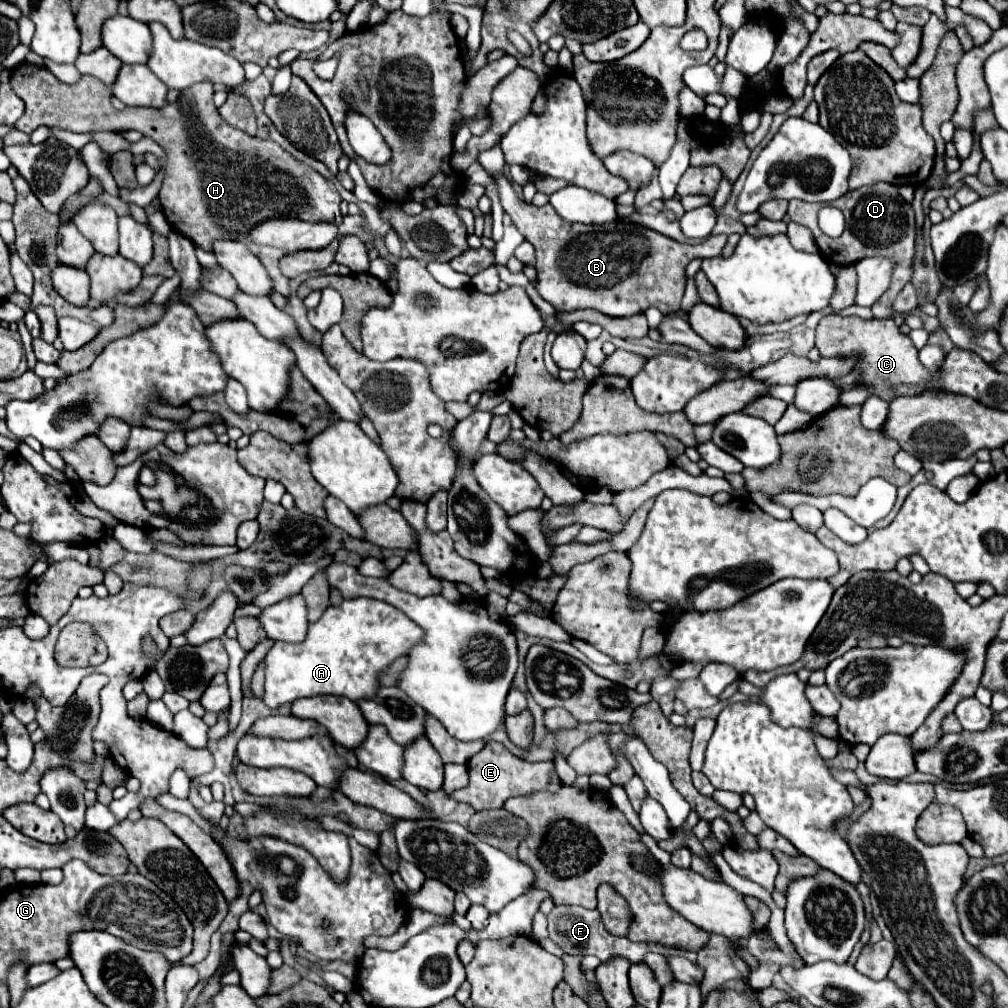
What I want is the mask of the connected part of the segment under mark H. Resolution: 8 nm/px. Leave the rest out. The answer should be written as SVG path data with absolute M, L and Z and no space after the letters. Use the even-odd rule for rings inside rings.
M25 61L15 67L11 85L27 107L25 115L15 125L23 133L31 133L39 125L63 127L75 133L137 129L159 143L167 153L165 179L159 191L161 209L173 231L179 231L207 253L211 253L213 243L219 239L245 241L257 223L273 217L295 217L309 223L323 221L335 225L343 221L342 199L335 183L293 159L277 143L249 137L229 127L213 105L211 83L187 87L175 103L167 103L163 109L125 107L123 111L117 111L109 103L109 89L89 75L83 75L75 85L67 85L49 69Z

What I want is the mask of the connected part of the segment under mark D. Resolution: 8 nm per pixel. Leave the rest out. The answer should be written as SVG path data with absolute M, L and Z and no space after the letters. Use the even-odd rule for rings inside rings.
M875 183L871 187L859 187L855 191L847 191L847 195L835 199L835 203L833 203L833 207L837 207L845 215L845 221L847 221L845 233L837 239L831 239L825 233L821 233L821 229L817 225L817 213L821 207L825 207L825 205L823 203L803 203L799 199L793 199L793 201L789 201L787 213L789 213L791 221L805 225L813 231L819 253L827 263L851 265L863 257L875 257L875 255L887 255L893 261L897 261L897 269L893 271L891 287L871 307L873 317L877 317L877 319L893 317L895 315L895 309L893 309L895 297L905 287L905 283L911 281L911 273L913 273L911 271L911 261L913 261L913 253L915 253L913 207L897 193L897 187L891 183Z

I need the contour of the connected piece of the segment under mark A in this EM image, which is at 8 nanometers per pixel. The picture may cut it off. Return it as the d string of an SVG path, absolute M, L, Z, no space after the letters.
M355 597L343 601L339 607L327 607L319 621L309 625L303 643L279 643L271 647L265 657L265 695L263 701L269 709L277 709L285 703L293 703L303 697L317 695L343 695L351 701L371 699L381 687L381 673L401 655L407 655L415 643L423 641L423 629L413 623L397 607L369 597Z

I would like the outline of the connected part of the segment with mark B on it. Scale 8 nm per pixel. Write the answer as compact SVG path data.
M507 175L495 177L501 193L501 205L505 213L513 219L513 225L519 233L535 247L537 253L537 291L549 301L557 311L575 311L575 309L597 309L611 317L631 317L649 307L657 307L663 315L671 315L679 311L679 303L685 291L685 267L691 259L717 257L727 243L727 235L711 235L703 243L697 245L681 245L665 235L659 235L651 229L645 229L635 223L625 223L617 219L613 223L603 225L585 225L585 223L567 223L559 217L559 213L547 203L543 207L527 205L519 199L517 191L511 183L507 183Z

